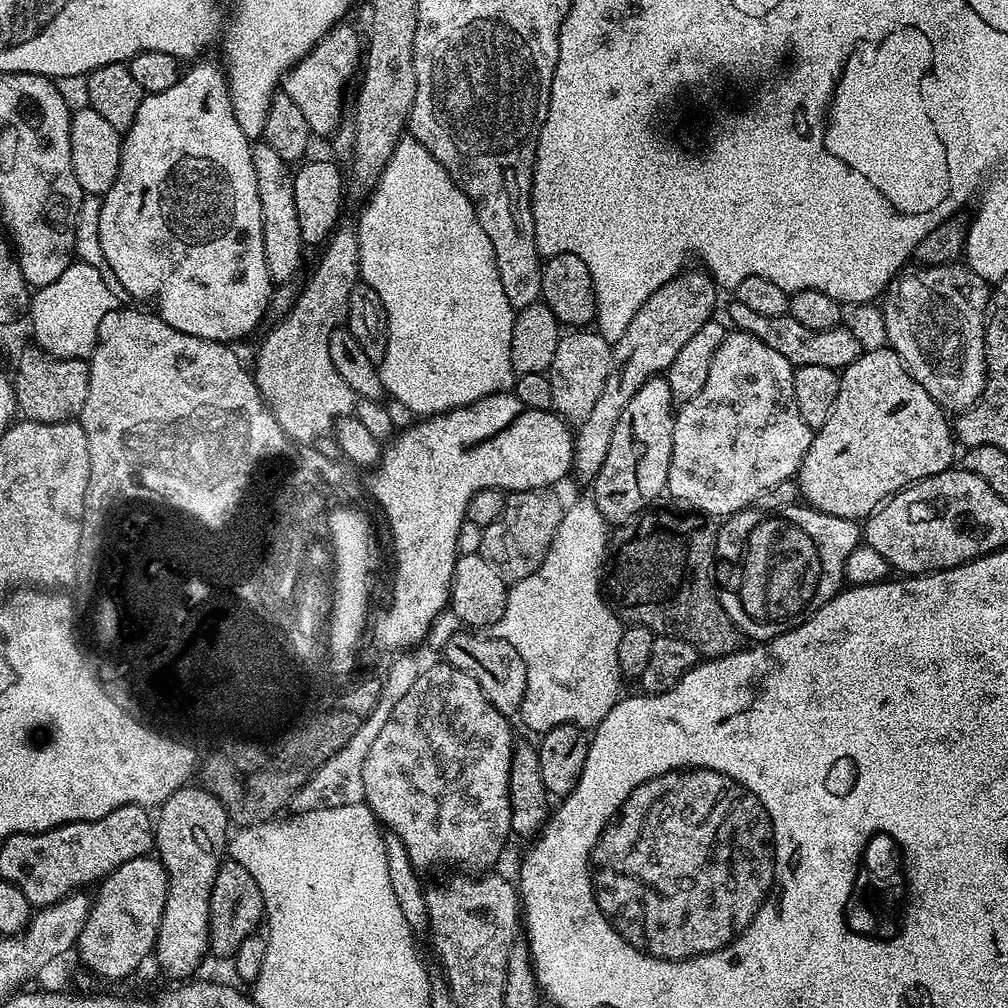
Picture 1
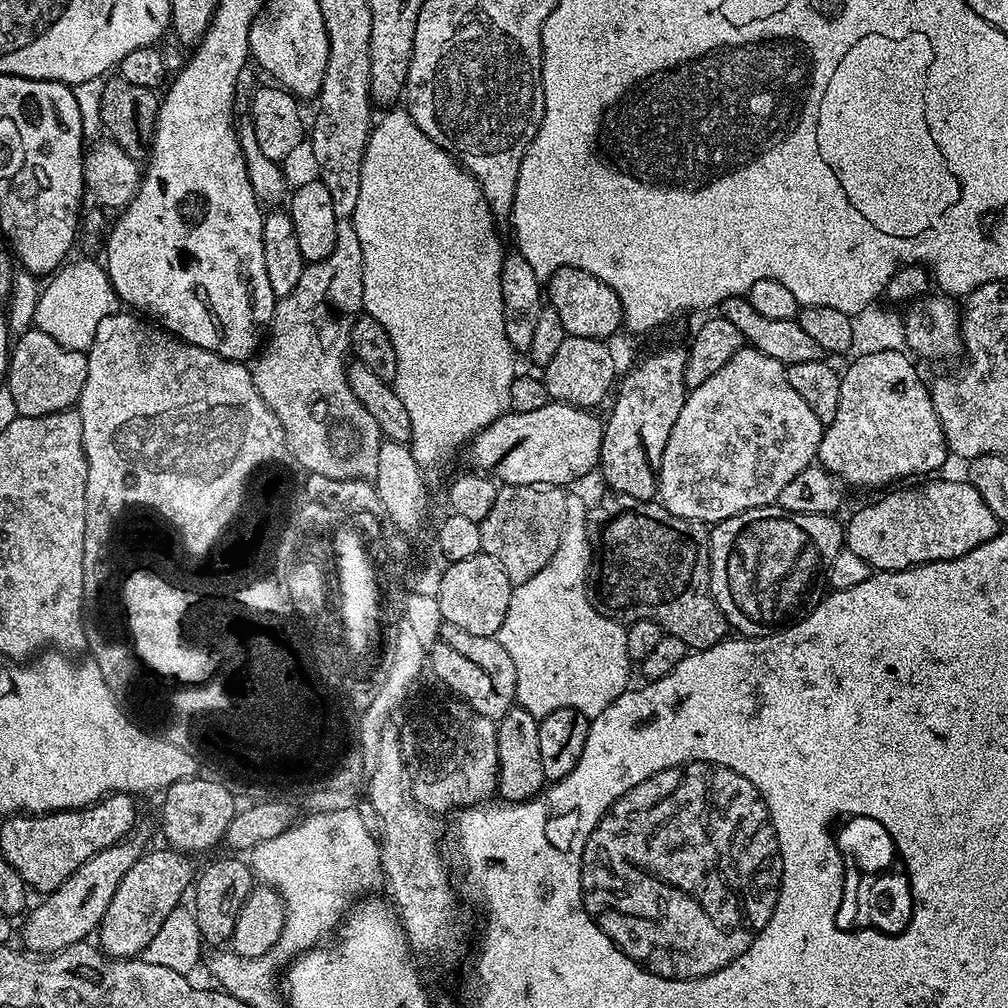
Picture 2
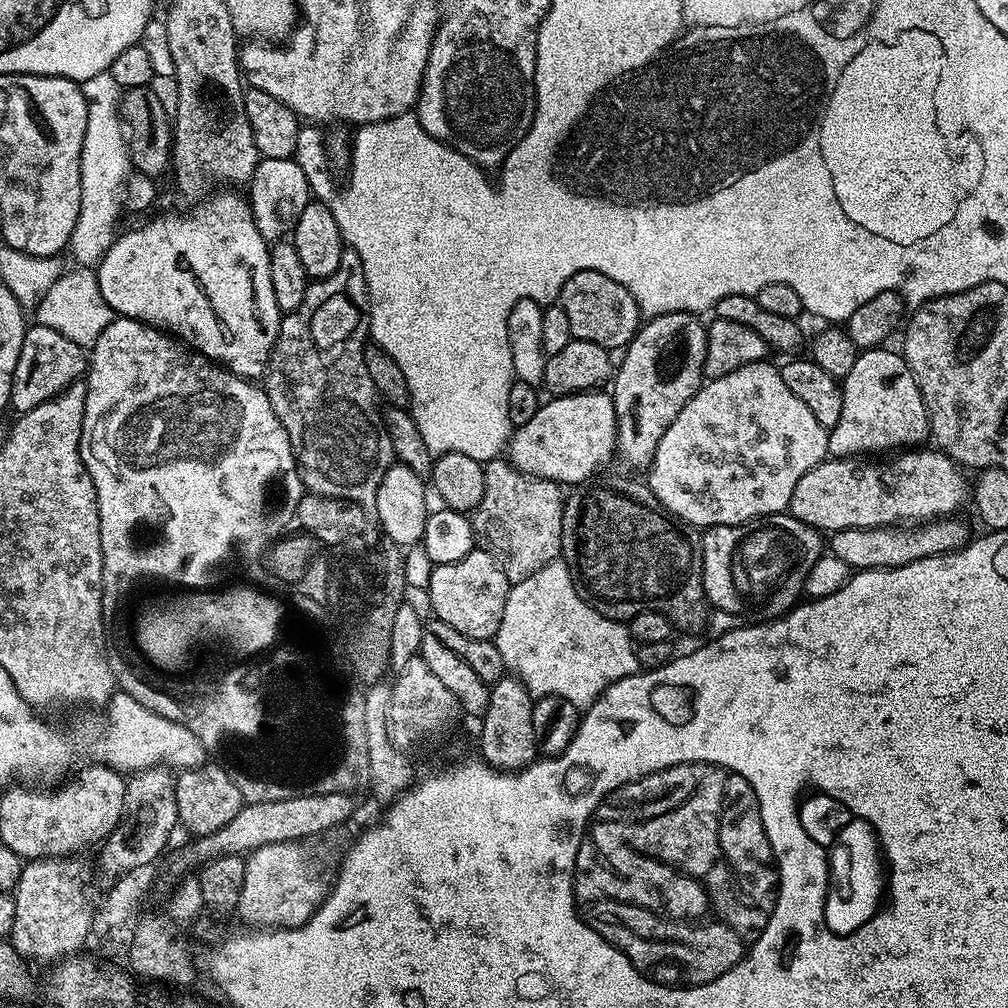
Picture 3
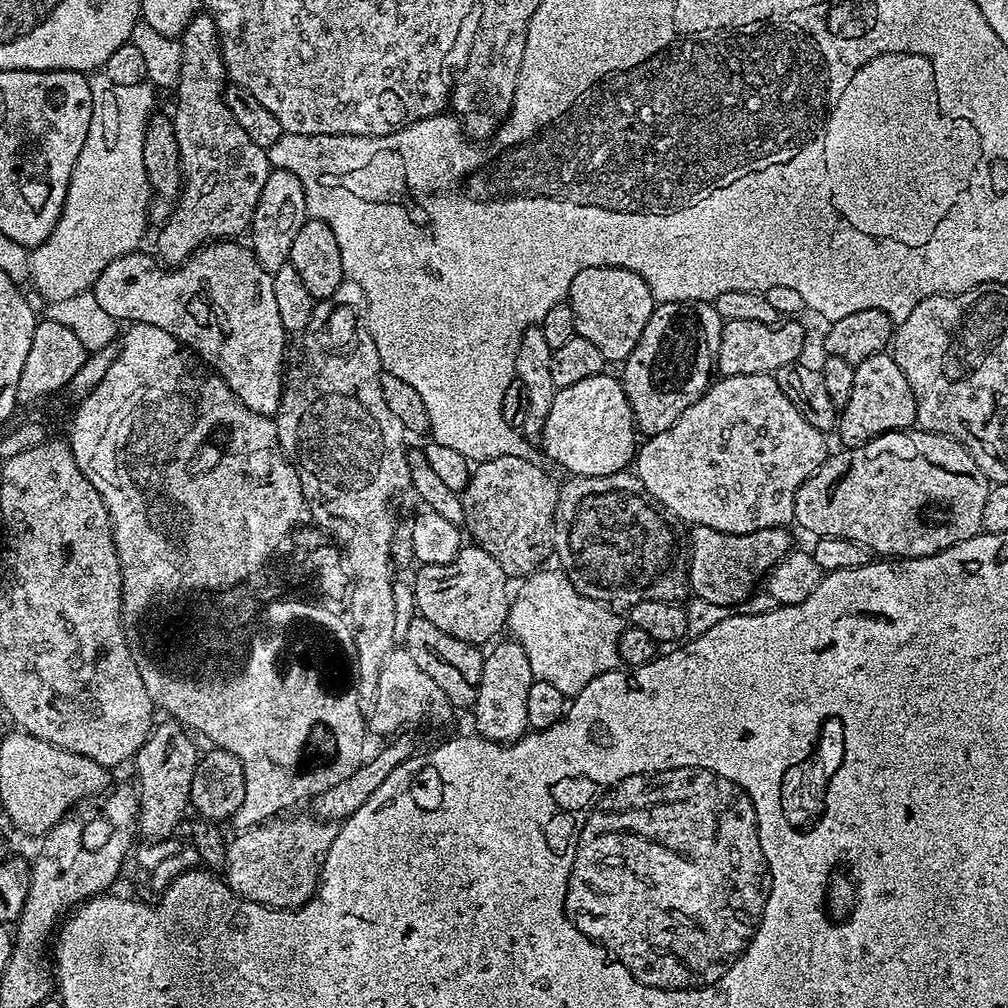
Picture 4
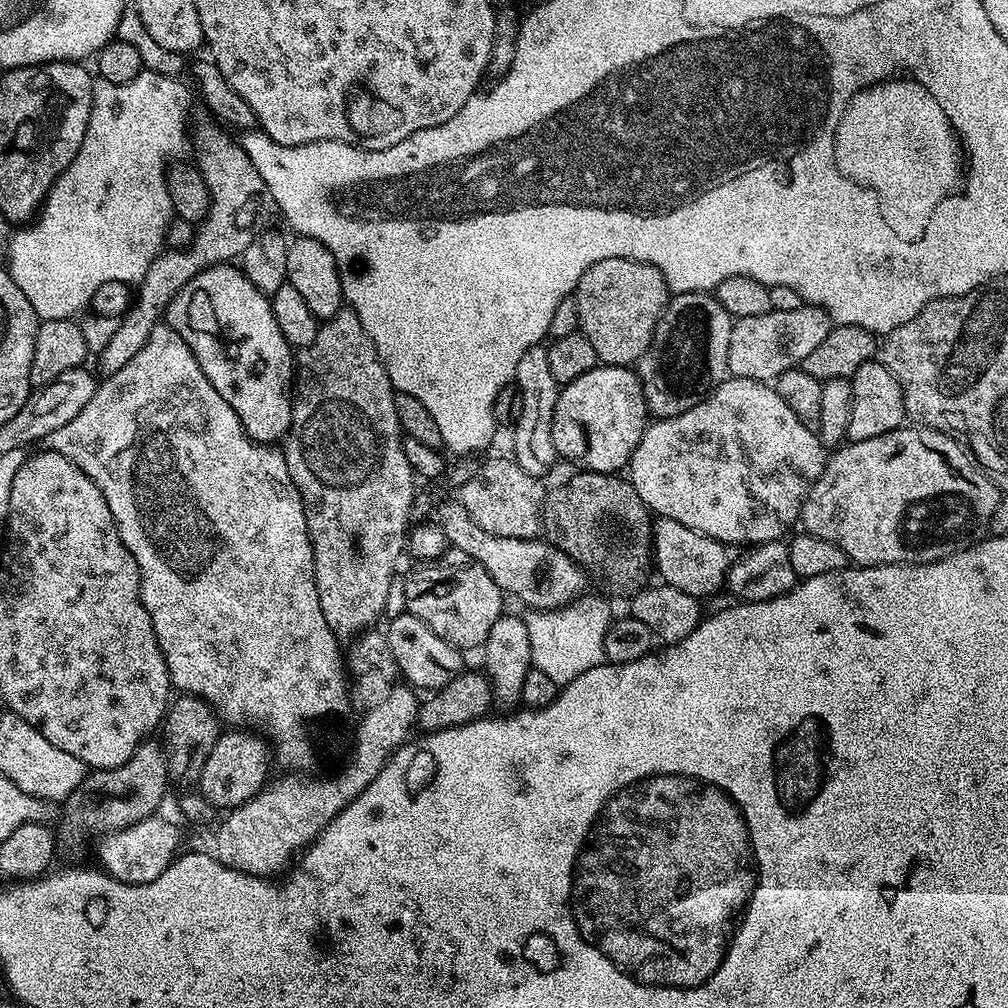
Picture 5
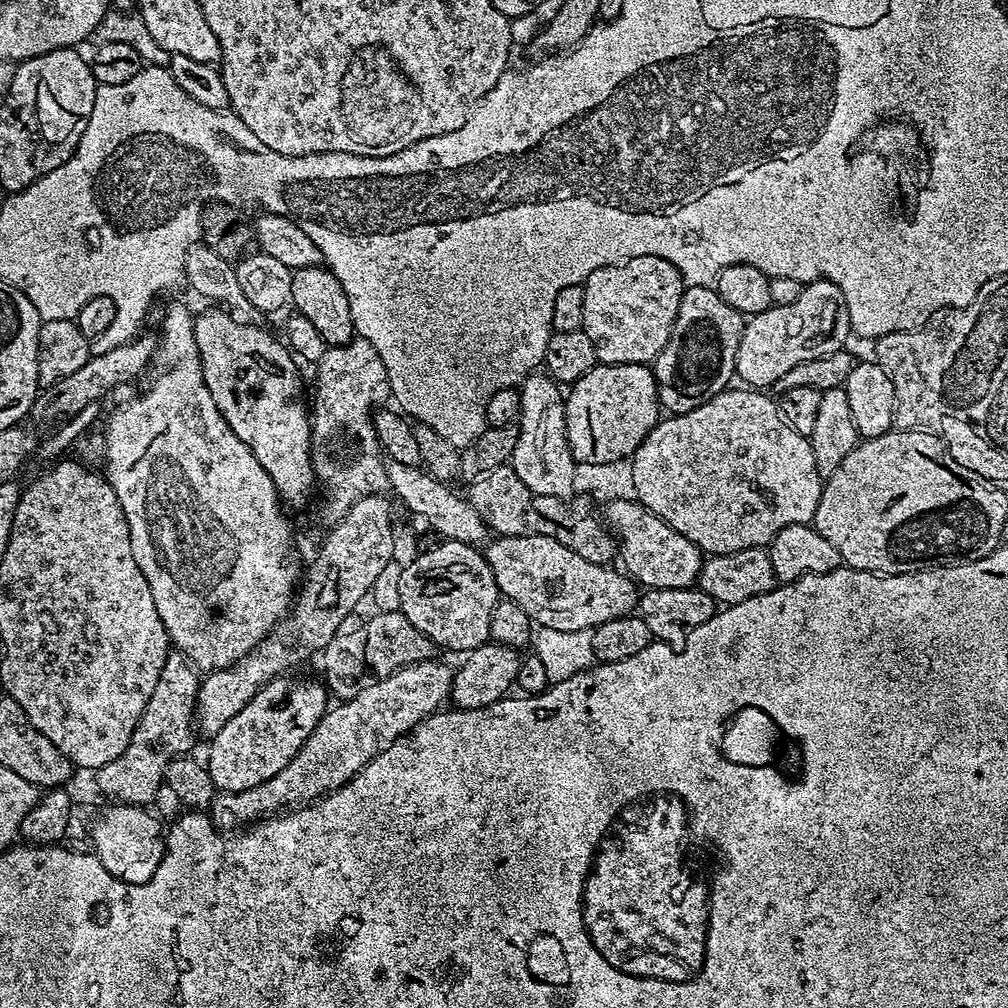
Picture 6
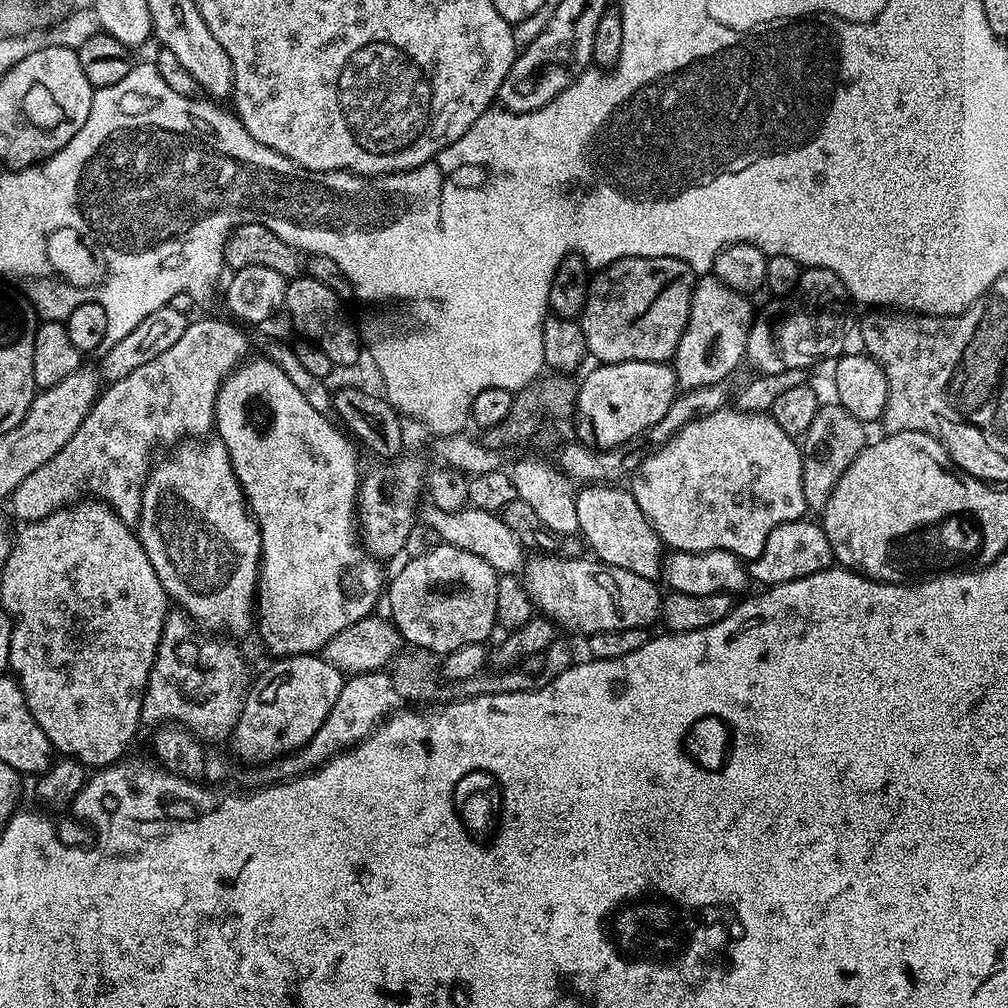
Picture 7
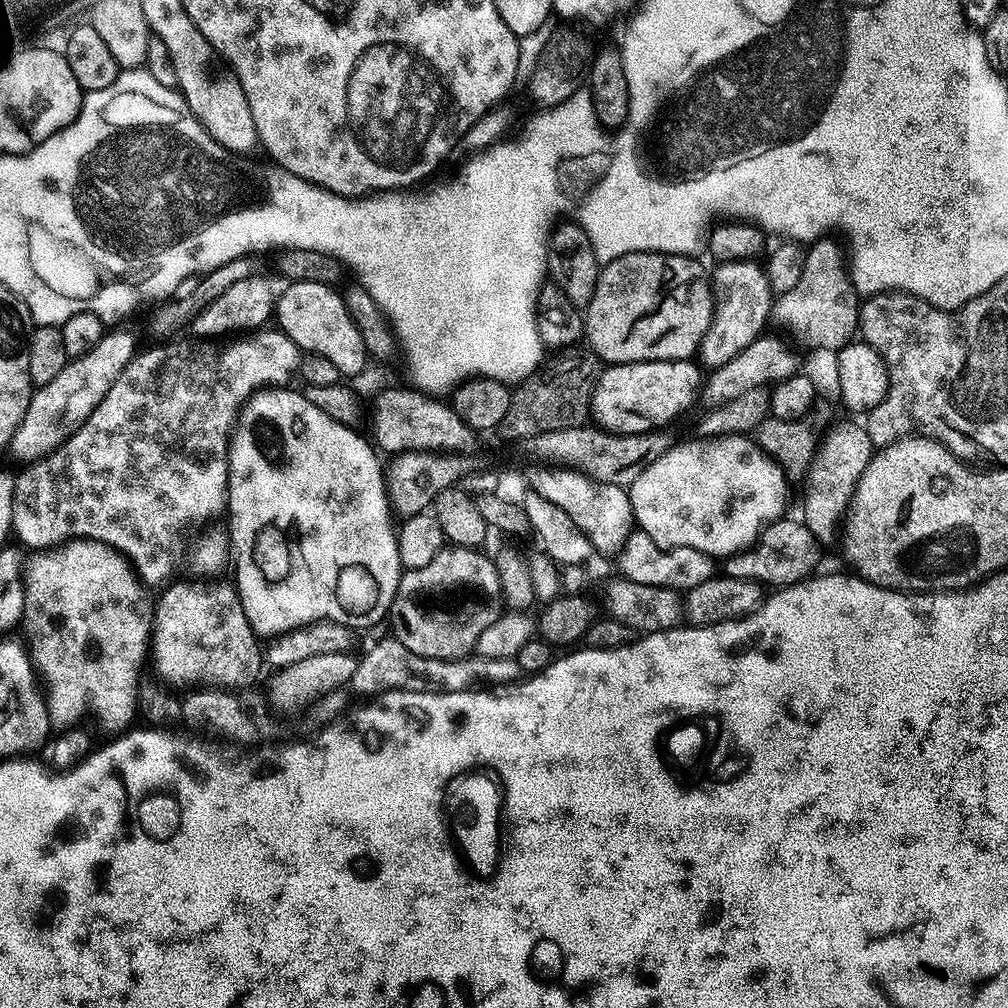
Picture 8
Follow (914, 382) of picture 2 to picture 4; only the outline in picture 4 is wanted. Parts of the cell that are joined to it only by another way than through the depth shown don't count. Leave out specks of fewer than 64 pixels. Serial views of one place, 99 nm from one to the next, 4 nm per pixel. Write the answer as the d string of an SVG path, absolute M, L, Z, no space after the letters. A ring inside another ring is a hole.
M887 351L866 358L854 370L854 387L850 390L850 402L838 416L838 437L840 444L846 448L857 448L887 432L908 430L916 424L916 403L910 390L910 382L906 382L906 374L894 362Z

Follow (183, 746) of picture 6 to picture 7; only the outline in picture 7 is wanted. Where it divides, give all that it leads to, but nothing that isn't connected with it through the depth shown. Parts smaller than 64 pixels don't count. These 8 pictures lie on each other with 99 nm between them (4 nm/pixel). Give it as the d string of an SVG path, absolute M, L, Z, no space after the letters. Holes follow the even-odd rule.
M169 611L140 707L140 719L145 725L159 726L169 722L183 724L204 742L220 740L223 736L224 739L231 737L232 727L238 722L244 698L248 694L250 675L248 676L248 664L244 661L243 654L230 641L219 640L216 636L219 635L201 630L192 617L184 612Z

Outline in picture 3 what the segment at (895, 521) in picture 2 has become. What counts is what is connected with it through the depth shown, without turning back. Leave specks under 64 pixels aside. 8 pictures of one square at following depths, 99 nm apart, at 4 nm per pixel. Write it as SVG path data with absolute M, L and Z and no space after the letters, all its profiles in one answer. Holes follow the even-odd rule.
M945 518L915 526L889 526L886 528L847 528L831 533L828 548L831 555L842 558L849 570L869 568L897 568L918 558L941 556L943 552L956 552L965 547L970 533L960 518Z

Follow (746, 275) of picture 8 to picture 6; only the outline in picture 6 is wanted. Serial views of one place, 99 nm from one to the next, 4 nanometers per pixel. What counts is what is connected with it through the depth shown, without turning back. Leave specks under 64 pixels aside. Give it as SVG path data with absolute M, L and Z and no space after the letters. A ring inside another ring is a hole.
M702 284L685 287L674 330L670 330L670 342L662 346L662 354L658 354L651 365L660 406L665 413L694 410L694 406L710 402L710 398L733 383L738 342L742 342L745 323L746 317L724 302L715 287Z

